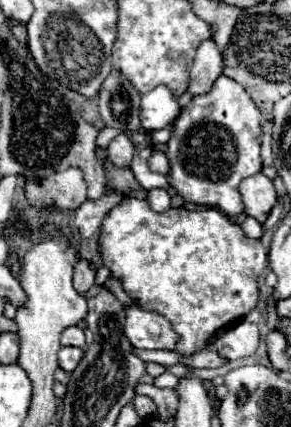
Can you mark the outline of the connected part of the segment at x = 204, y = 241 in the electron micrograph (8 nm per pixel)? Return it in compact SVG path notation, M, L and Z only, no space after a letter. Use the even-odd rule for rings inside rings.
M125 197L119 207L111 209L101 225L101 247L103 265L121 281L125 293L137 299L141 307L157 311L173 323L173 329L181 337L175 349L177 353L189 355L201 351L221 327L245 317L259 301L257 279L265 269L267 251L261 241L245 237L241 227L217 209L187 211L181 207L155 213L145 201Z

